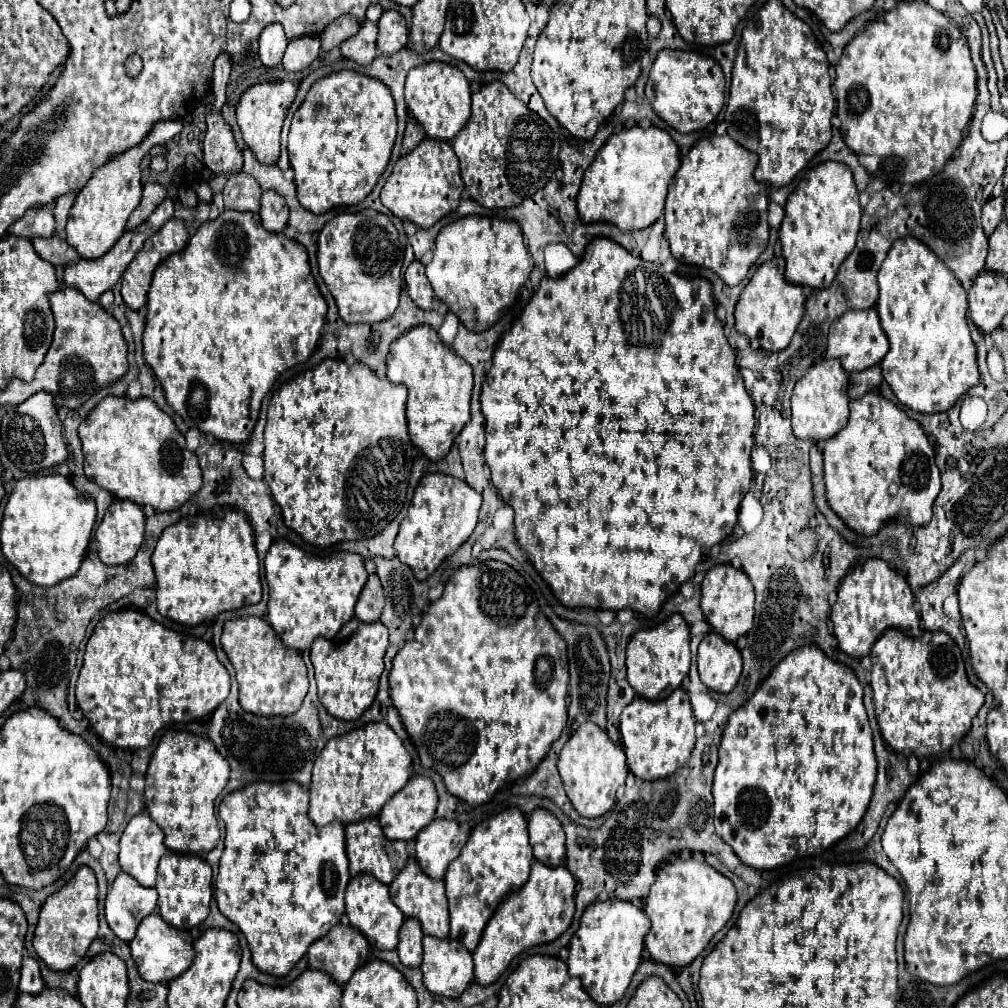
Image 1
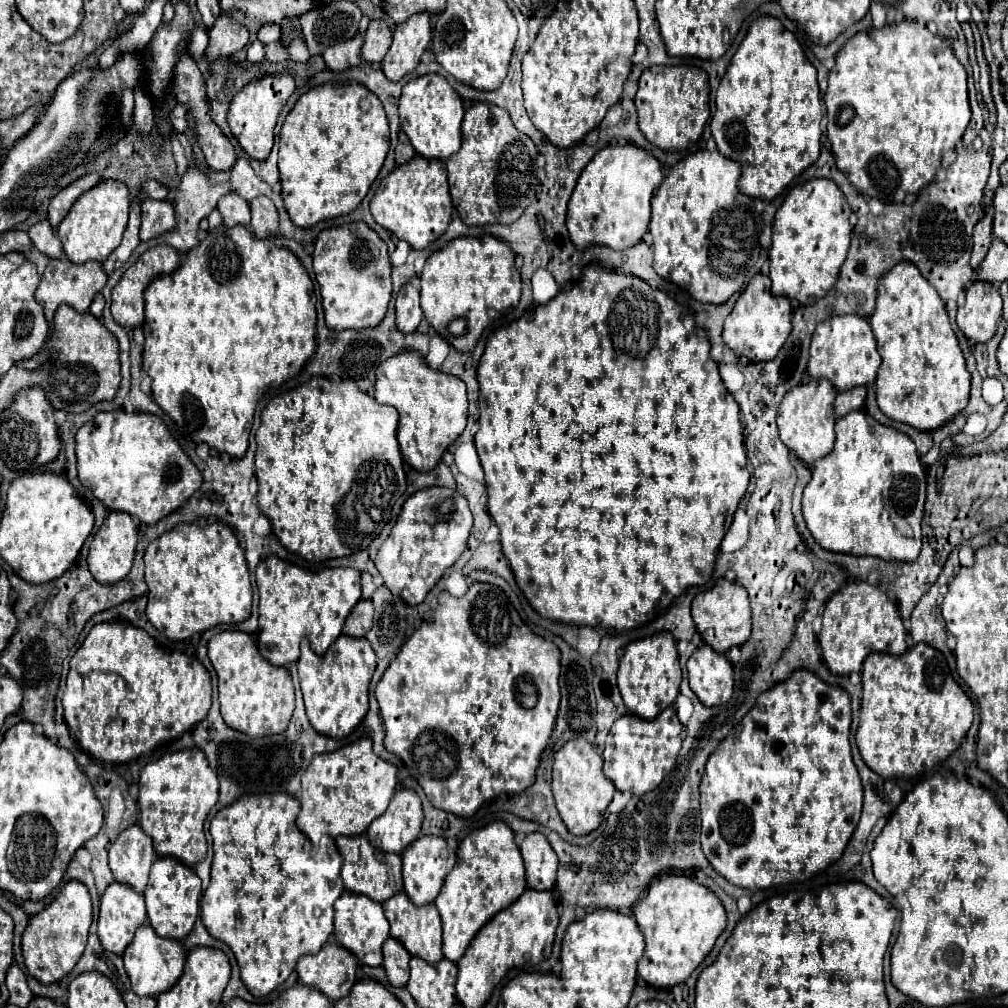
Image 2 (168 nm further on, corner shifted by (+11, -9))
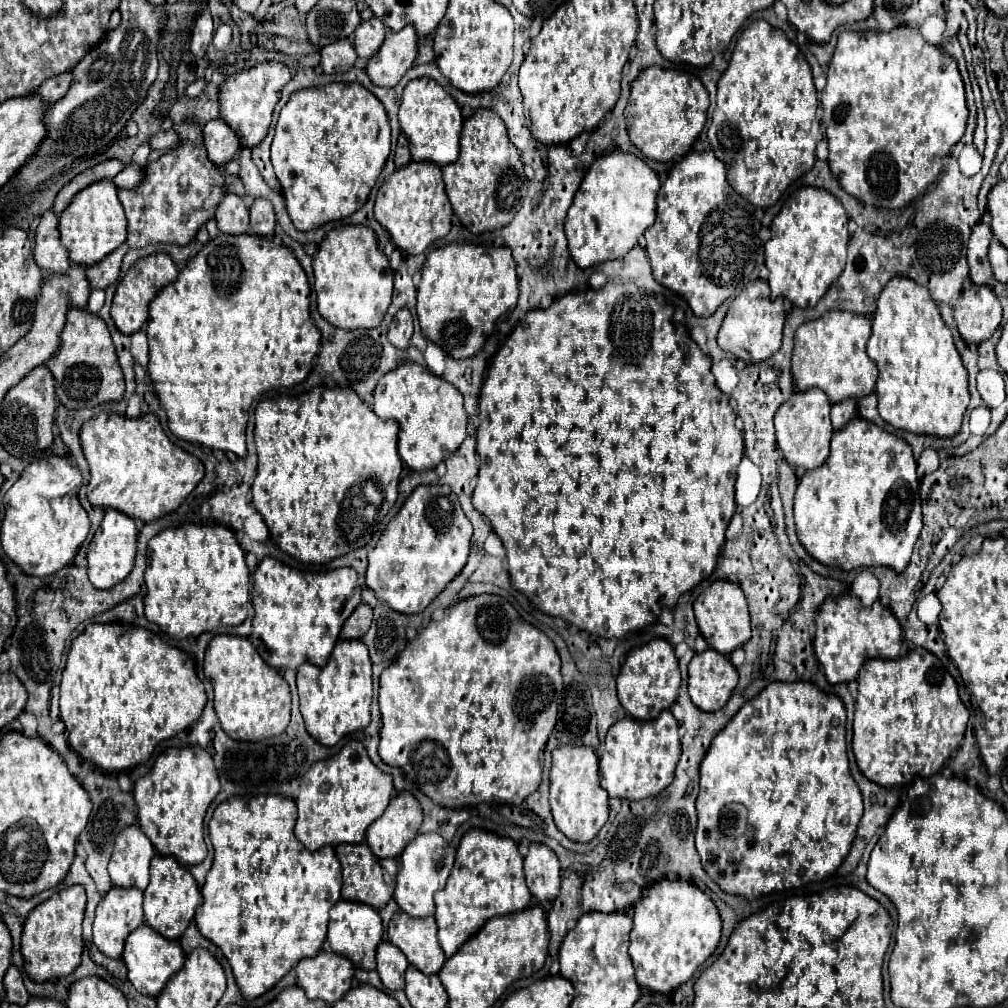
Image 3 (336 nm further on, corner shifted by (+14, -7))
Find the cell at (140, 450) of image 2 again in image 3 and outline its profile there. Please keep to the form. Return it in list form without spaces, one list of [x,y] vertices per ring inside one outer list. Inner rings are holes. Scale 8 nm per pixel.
[[[100,413],[82,425],[80,443],[90,467],[88,501],[102,509],[122,511],[144,523],[176,511],[204,477],[204,465],[166,437],[154,413],[136,419]]]

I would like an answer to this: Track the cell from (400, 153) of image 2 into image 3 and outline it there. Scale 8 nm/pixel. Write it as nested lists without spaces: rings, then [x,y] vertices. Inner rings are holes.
[[[400,133],[398,137],[398,143],[396,143],[396,149],[394,149],[394,163],[396,167],[404,167],[406,163],[410,163],[410,151],[408,151],[408,139],[404,133]]]

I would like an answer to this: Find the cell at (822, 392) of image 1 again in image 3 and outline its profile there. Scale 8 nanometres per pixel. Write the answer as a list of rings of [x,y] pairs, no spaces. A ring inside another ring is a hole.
[[[808,389],[808,391],[796,391],[790,395],[788,401],[780,405],[780,409],[774,415],[774,427],[776,427],[776,443],[784,453],[784,459],[792,467],[800,469],[816,469],[820,467],[828,453],[830,453],[830,439],[832,439],[832,425],[830,425],[830,401],[828,395],[820,389]]]

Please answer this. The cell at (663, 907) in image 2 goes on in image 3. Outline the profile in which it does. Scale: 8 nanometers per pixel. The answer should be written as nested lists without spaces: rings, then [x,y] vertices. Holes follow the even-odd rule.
[[[662,879],[650,885],[636,903],[632,919],[630,957],[638,985],[650,991],[670,993],[686,983],[720,941],[722,921],[718,909],[712,899],[690,881]]]

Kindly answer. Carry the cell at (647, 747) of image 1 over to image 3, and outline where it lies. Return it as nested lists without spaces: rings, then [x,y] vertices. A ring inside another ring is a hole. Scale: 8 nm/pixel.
[[[662,711],[652,721],[626,717],[614,723],[606,735],[604,751],[600,755],[600,785],[608,791],[610,797],[620,799],[646,799],[650,795],[658,795],[674,777],[678,755],[678,721],[670,711]]]

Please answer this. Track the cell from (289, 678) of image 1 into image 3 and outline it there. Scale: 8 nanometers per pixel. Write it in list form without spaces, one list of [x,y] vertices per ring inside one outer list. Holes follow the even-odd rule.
[[[216,635],[208,649],[204,659],[204,675],[214,687],[214,707],[216,715],[220,719],[222,729],[238,739],[238,741],[264,741],[268,737],[276,737],[284,733],[284,729],[290,723],[290,689],[286,679],[280,675],[278,669],[266,665],[266,661],[258,655],[254,645],[246,637],[238,635]]]

